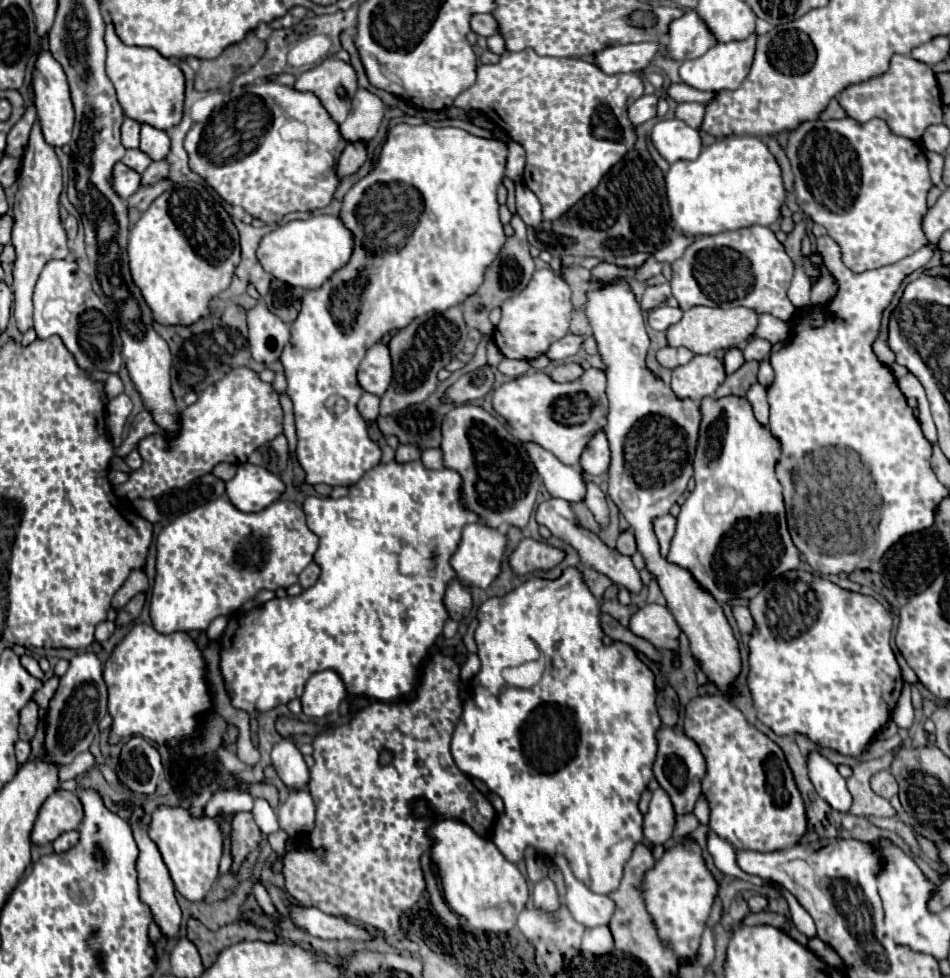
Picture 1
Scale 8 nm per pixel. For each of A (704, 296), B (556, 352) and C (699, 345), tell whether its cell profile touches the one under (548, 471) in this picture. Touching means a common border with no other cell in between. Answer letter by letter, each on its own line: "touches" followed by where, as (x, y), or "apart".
A: apart
B: apart
C: apart

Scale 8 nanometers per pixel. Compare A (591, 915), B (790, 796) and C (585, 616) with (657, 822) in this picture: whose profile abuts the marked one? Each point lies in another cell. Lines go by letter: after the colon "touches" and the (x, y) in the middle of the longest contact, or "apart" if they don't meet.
A: apart
B: apart
C: touches (642, 826)

